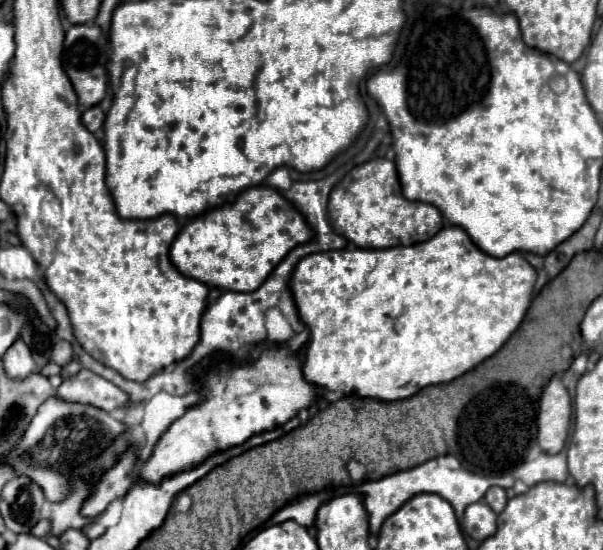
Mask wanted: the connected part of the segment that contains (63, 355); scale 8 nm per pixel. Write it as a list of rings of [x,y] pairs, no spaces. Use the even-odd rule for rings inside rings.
[[[59,340],[59,342],[53,346],[53,350],[51,350],[51,358],[53,358],[55,362],[65,362],[65,364],[69,364],[69,362],[73,360],[73,346],[71,346],[67,340]]]

